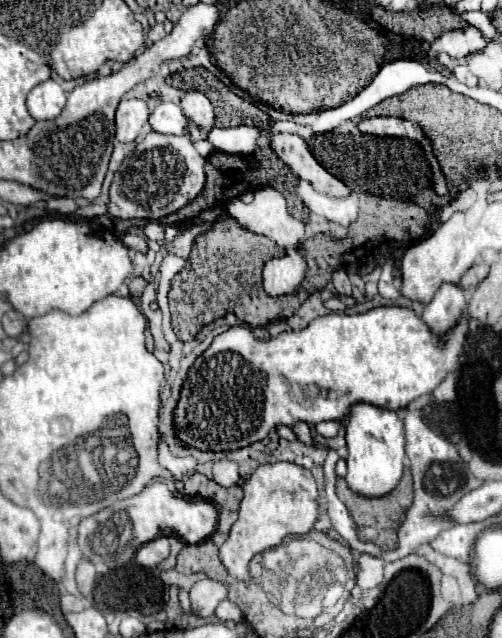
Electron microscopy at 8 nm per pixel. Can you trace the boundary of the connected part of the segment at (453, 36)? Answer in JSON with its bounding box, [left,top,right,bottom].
[430,26,486,58]

